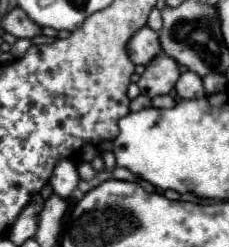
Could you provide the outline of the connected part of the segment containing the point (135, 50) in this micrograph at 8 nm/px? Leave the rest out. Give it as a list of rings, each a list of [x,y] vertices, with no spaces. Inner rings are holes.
[[[150,27],[140,29],[132,37],[132,41],[128,43],[128,53],[130,53],[130,59],[136,65],[148,65],[154,57],[158,57],[162,53],[158,33],[154,29],[150,29]]]

